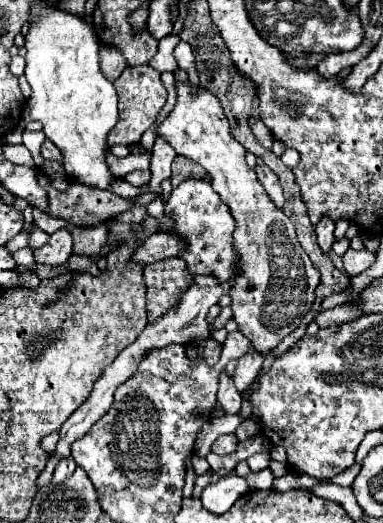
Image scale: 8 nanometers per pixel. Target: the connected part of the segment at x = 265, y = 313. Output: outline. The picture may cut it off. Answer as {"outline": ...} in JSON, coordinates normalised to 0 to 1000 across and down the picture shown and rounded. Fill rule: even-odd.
{"outline":[[[457,151],[462,197],[431,231],[415,235],[410,258],[426,262],[467,296],[483,296],[535,319],[551,335],[556,361],[603,400],[614,419],[608,461],[624,488],[624,526],[598,556],[603,591],[624,618],[624,633],[655,652],[666,671],[692,679],[765,637],[786,610],[812,595],[822,549],[833,545],[838,526],[781,468],[755,415],[708,388],[666,327],[645,315],[640,285],[608,266],[572,189],[530,163],[509,166],[514,182],[504,182],[499,170],[493,155]]]}

